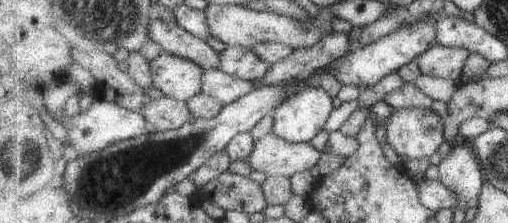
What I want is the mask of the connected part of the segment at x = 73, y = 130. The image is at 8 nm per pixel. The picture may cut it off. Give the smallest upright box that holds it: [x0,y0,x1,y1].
[60,100,153,155]

